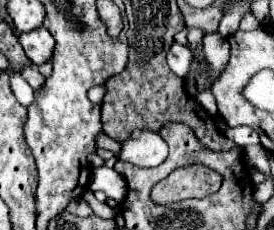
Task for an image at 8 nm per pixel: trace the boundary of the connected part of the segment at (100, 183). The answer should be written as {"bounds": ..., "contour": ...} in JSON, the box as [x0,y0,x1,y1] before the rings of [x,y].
{"bounds":[89,166,127,204],"contour":[[[105,166],[93,170],[89,188],[91,188],[93,192],[95,192],[95,190],[103,190],[111,200],[115,200],[115,202],[119,202],[119,204],[123,202],[125,192],[127,192],[127,188],[125,188],[125,178],[123,178],[121,174],[117,174],[113,168],[105,168]]]}

